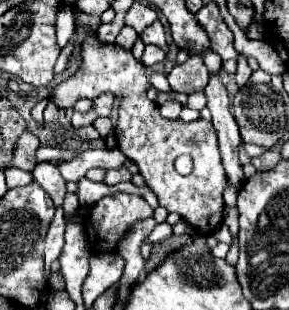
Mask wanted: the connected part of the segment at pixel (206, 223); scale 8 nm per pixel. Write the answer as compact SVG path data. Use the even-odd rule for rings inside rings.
M87 33L87 39L81 43L81 67L51 91L49 101L67 111L73 109L79 99L97 99L103 93L111 93L117 101L121 101L115 127L117 147L139 167L147 187L157 195L159 205L163 205L169 213L179 213L199 231L215 231L223 221L223 189L227 185L227 175L221 165L211 121L197 119L185 123L181 119L161 117L159 105L147 99L147 67L137 61L129 49L117 43L103 45L97 41L97 33ZM181 153L189 153L193 159L193 171L187 177L181 177L173 165Z

